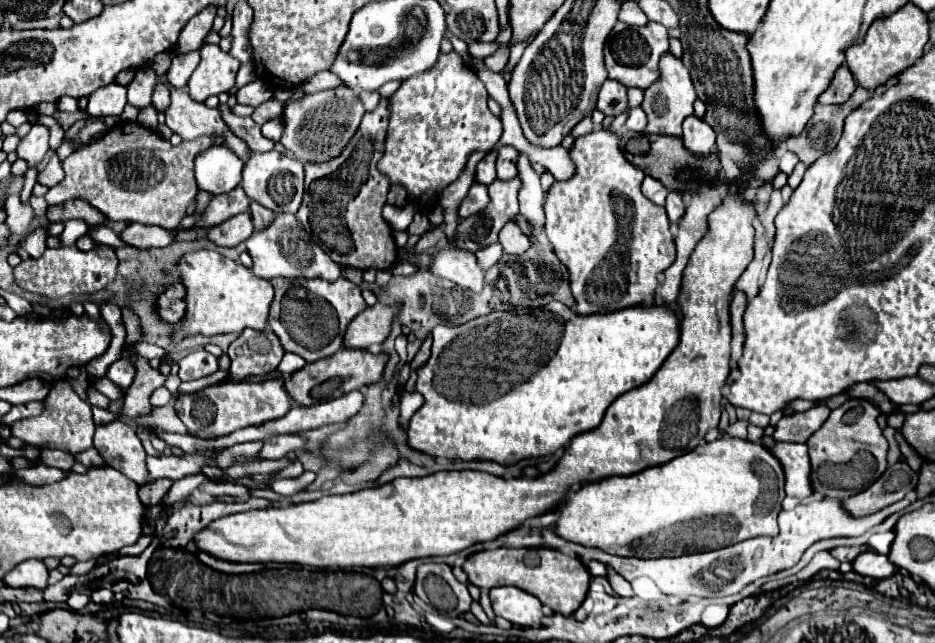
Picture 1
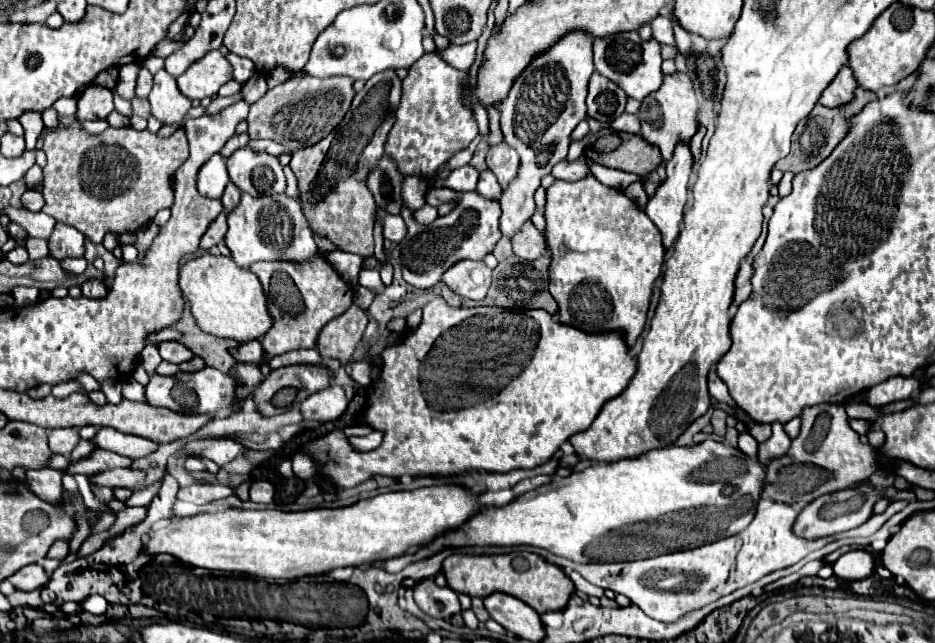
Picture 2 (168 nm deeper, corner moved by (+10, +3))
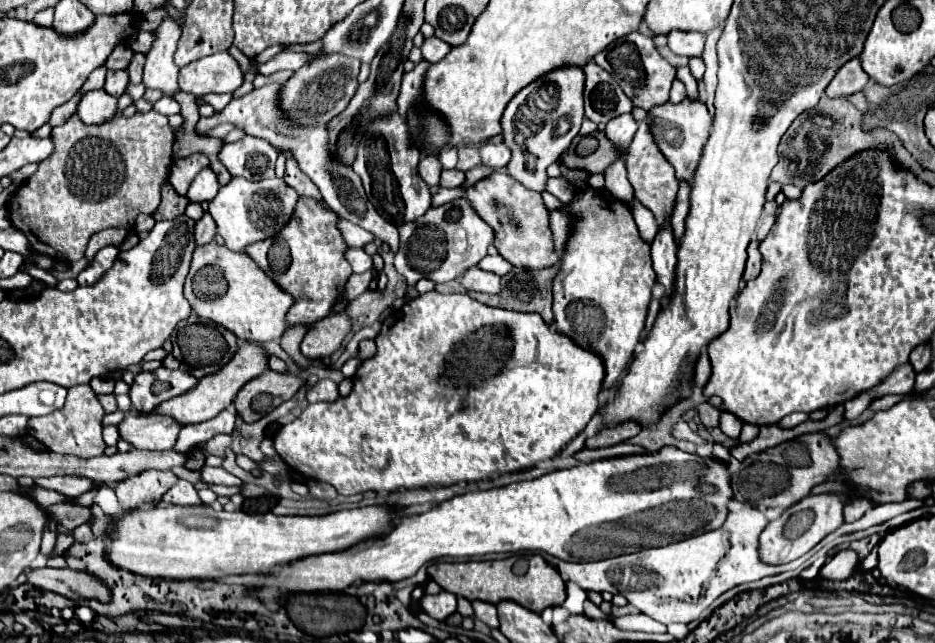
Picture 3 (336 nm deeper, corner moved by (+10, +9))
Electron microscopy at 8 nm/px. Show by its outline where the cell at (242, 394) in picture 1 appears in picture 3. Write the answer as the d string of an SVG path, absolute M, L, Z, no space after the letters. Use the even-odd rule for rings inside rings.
M161 367L155 371L143 371L135 375L129 397L137 411L149 413L159 403L187 393L189 389L193 389L193 385L197 385L197 381L199 379L189 377L189 373L183 373L181 369L171 371Z

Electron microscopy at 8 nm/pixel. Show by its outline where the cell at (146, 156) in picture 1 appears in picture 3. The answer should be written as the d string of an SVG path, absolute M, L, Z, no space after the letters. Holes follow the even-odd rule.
M149 111L135 113L133 117L113 117L113 121L105 121L101 125L85 125L77 113L73 113L63 125L53 127L51 131L53 153L39 163L39 169L17 189L13 199L9 201L11 223L21 229L29 245L35 253L45 253L53 259L77 261L85 255L89 239L107 229L107 227L123 227L133 229L135 213L153 215L161 203L161 185L167 179L173 153L171 147L175 143L175 131L169 127L167 117Z

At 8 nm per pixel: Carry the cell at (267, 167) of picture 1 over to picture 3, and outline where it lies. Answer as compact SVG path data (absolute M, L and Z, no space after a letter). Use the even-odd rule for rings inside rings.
M247 135L241 141L227 143L219 153L219 161L233 177L245 177L249 181L273 179L277 151L265 139Z

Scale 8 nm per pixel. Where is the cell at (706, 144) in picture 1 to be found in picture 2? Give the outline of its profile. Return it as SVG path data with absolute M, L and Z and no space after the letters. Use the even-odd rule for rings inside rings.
M681 143L667 163L667 179L647 203L645 213L663 235L663 247L669 249L681 231L683 211L689 199L687 181L691 173L691 151Z

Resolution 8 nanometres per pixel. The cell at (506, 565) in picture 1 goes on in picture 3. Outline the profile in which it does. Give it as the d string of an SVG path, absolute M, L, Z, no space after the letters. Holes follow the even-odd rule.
M513 555L507 559L497 559L497 561L465 561L465 563L433 563L427 567L427 573L433 581L437 581L445 591L455 593L457 597L465 597L469 601L481 599L487 603L497 603L503 599L519 601L519 605L541 613L545 607L555 607L563 605L567 591L565 591L565 581L553 569L547 565L547 561L539 555L525 555L525 573L517 575L515 565L519 563L521 555Z

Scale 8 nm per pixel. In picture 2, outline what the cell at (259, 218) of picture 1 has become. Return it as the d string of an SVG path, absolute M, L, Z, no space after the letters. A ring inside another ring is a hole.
M227 183L227 189L225 189L223 197L221 197L221 203L223 203L223 207L225 207L225 213L229 213L229 211L239 203L239 199L241 199L239 187L233 185L233 183Z

